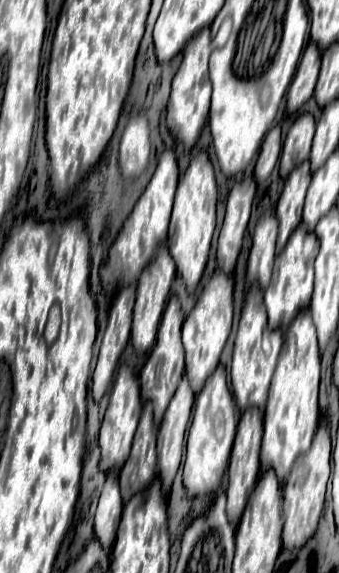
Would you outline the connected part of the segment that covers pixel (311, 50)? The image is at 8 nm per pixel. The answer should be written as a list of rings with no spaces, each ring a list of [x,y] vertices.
[[[308,42],[298,62],[298,70],[294,74],[290,90],[286,94],[286,106],[290,114],[294,114],[314,94],[318,70],[320,70],[320,50],[318,46],[314,46],[314,42]]]

